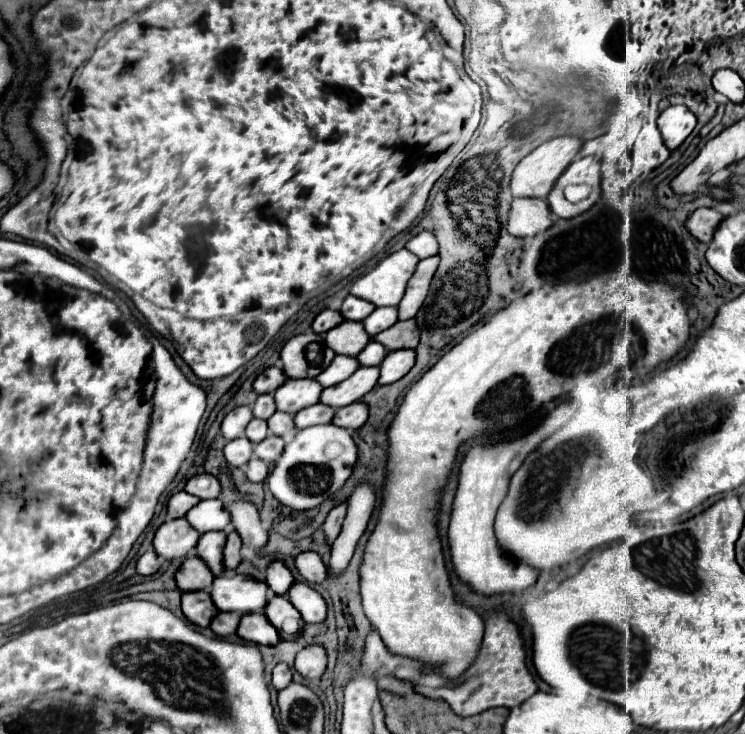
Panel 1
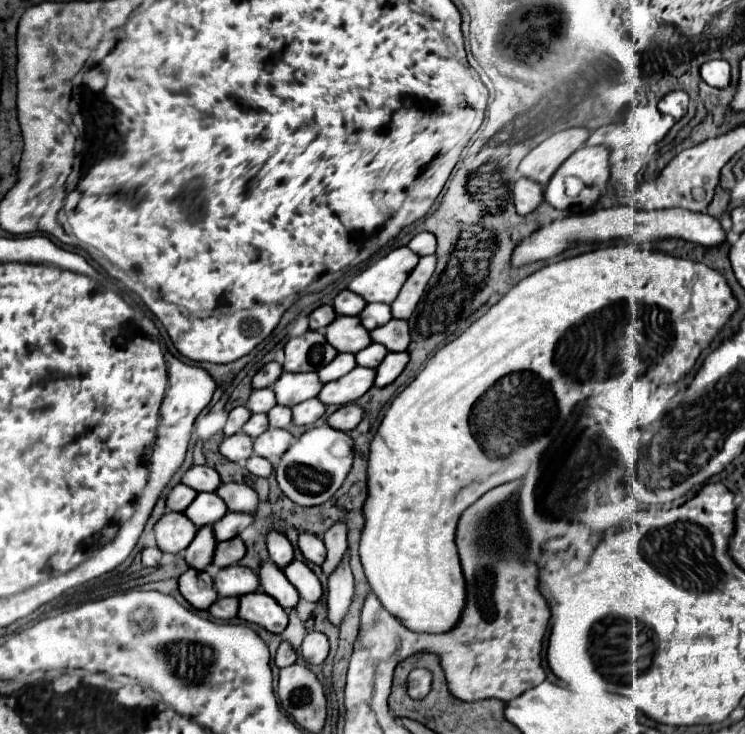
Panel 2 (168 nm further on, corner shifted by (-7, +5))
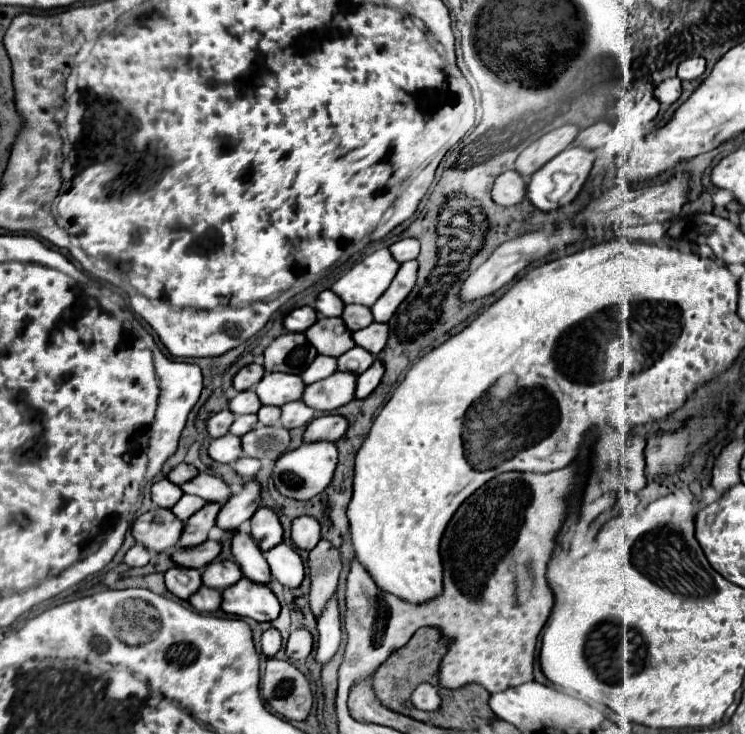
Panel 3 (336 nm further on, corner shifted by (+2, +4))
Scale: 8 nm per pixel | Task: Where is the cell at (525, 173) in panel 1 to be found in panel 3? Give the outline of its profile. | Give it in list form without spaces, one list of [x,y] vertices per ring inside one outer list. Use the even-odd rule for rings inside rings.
[[[566,124],[544,134],[518,156],[514,170],[520,172],[524,180],[528,180],[534,172],[538,172],[538,168],[542,168],[542,164],[546,164],[546,160],[552,160],[558,152],[566,150],[574,142],[574,136],[578,136],[578,132],[578,126]]]

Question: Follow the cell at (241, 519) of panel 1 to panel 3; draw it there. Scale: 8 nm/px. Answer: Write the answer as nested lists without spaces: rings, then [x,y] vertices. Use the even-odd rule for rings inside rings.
[[[200,472],[194,480],[182,484],[182,490],[184,494],[194,494],[194,496],[204,498],[206,502],[216,502],[220,506],[226,504],[226,500],[234,494],[222,478],[214,474],[206,474],[206,472]]]

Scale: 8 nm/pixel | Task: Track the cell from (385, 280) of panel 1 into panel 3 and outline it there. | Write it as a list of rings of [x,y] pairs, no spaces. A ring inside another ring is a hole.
[[[388,248],[376,250],[348,270],[334,286],[332,292],[338,294],[346,304],[372,306],[390,286],[400,264],[390,256]]]

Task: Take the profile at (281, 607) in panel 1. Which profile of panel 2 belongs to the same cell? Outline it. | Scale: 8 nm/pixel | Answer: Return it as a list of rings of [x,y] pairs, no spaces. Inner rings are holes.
[[[263,561],[259,567],[259,589],[263,593],[275,597],[277,603],[285,609],[295,607],[299,601],[299,593],[295,591],[295,587],[291,587],[291,583],[283,575],[283,571],[271,561]]]

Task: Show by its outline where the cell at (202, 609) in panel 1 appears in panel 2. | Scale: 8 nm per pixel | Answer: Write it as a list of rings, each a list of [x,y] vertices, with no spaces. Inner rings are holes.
[[[187,569],[179,577],[179,591],[195,609],[201,611],[205,611],[205,607],[215,603],[215,599],[219,597],[213,587],[211,575],[207,571],[197,571],[197,569]]]

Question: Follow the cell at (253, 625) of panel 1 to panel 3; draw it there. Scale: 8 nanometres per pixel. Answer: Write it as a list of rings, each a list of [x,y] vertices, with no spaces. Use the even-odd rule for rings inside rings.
[[[242,578],[232,588],[222,590],[222,610],[256,622],[272,622],[280,614],[280,602],[268,586]]]

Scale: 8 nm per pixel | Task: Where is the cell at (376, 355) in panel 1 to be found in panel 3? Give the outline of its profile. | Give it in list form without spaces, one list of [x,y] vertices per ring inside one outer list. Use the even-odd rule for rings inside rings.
[[[354,346],[350,352],[344,352],[338,358],[338,370],[342,372],[352,372],[352,374],[362,374],[364,370],[368,370],[374,362],[374,354],[370,354],[368,350]]]

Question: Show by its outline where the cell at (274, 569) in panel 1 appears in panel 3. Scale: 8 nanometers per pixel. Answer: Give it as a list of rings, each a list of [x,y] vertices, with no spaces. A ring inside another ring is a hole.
[[[258,508],[250,522],[252,538],[258,542],[262,552],[268,552],[270,548],[282,542],[282,526],[278,522],[278,516],[270,508]]]

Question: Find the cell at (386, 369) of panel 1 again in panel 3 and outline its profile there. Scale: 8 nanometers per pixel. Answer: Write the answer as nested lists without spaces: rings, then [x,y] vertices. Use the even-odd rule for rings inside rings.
[[[376,358],[374,364],[372,364],[366,372],[362,372],[362,374],[358,376],[356,398],[366,398],[370,392],[374,392],[374,388],[380,384],[382,376],[384,376],[384,364]]]

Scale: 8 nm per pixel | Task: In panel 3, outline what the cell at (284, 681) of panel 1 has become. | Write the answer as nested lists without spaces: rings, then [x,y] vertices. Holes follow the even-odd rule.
[[[270,628],[262,634],[262,652],[268,656],[268,658],[274,658],[278,654],[278,650],[282,648],[282,636],[278,630]]]

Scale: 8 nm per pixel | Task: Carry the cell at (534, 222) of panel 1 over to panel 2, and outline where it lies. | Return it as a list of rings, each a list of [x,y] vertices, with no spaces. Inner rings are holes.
[[[519,177],[513,185],[513,201],[515,201],[515,209],[519,215],[527,215],[533,209],[537,209],[543,201],[543,185]]]

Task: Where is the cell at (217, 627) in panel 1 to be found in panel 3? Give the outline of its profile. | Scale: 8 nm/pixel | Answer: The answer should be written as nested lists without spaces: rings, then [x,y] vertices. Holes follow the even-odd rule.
[[[202,586],[188,602],[198,612],[216,612],[220,608],[220,604],[222,604],[222,594],[218,590],[214,590],[214,588]]]

